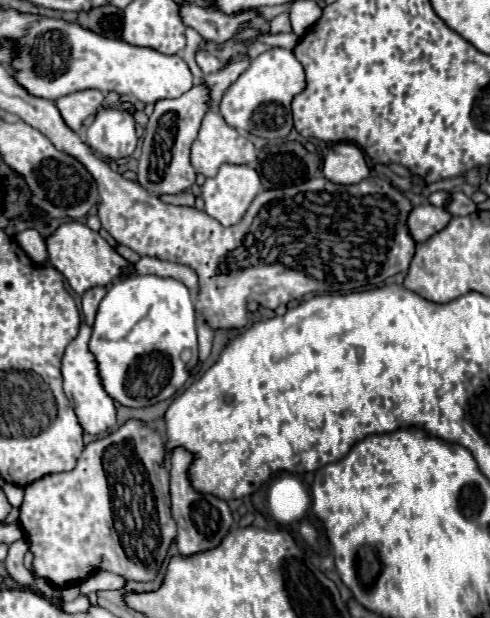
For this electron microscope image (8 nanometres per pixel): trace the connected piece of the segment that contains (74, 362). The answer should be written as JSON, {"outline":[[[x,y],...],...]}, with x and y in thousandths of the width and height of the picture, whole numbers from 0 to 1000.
{"outline":[[[180,524],[163,528],[163,540],[139,557],[131,579],[127,579],[127,608],[131,608],[131,638],[143,647],[167,693],[180,702],[212,702],[229,689],[237,689],[237,660],[233,647],[220,641],[220,634],[208,625],[208,612],[200,602],[200,586],[192,573],[180,563],[188,531]]]}

